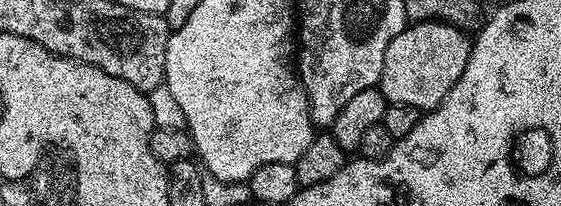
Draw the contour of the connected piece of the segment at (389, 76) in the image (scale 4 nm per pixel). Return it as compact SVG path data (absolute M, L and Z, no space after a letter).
M418 21L406 24L405 29L395 39L391 39L391 47L387 47L387 55L383 55L383 71L379 88L386 102L390 105L406 105L422 111L437 109L447 99L447 91L459 83L459 75L463 75L463 67L467 67L471 48L470 34L464 29L456 29L446 21Z

